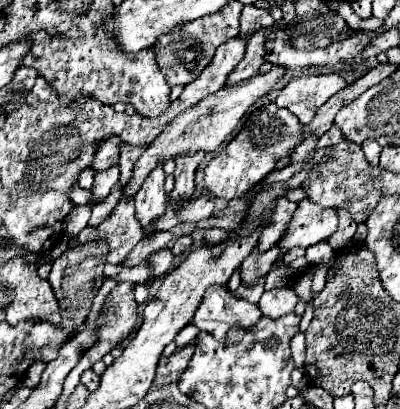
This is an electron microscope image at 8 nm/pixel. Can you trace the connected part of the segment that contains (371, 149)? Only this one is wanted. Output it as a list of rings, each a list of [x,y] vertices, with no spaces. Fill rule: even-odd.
[[[366,139],[366,141],[362,143],[362,151],[364,151],[368,163],[376,167],[376,165],[378,165],[378,159],[380,159],[380,151],[382,151],[382,147],[380,147],[374,139]]]

